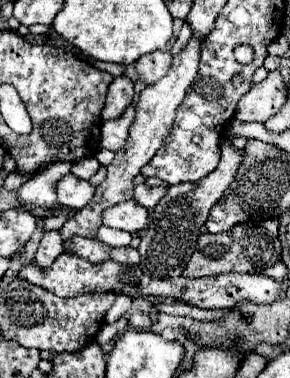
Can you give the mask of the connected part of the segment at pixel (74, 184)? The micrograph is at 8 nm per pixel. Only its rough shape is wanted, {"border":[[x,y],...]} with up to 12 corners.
{"border":[[72,172],[56,182],[60,204],[74,210],[92,200],[96,188]]}

